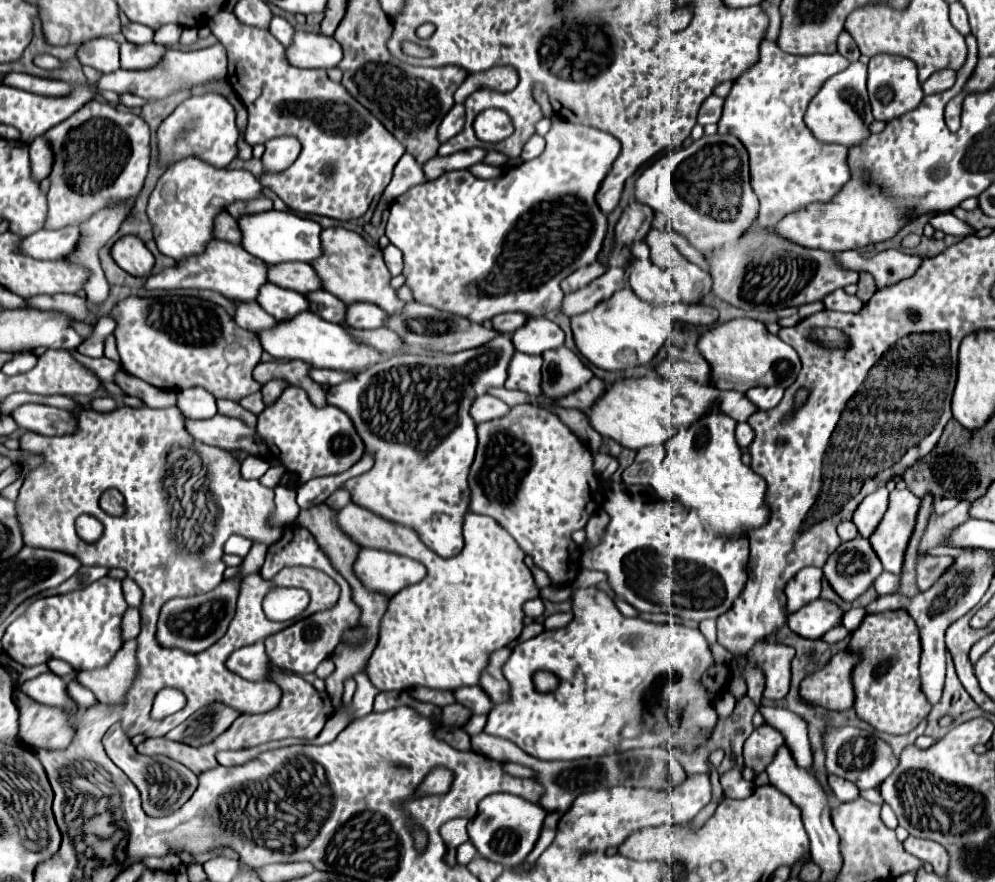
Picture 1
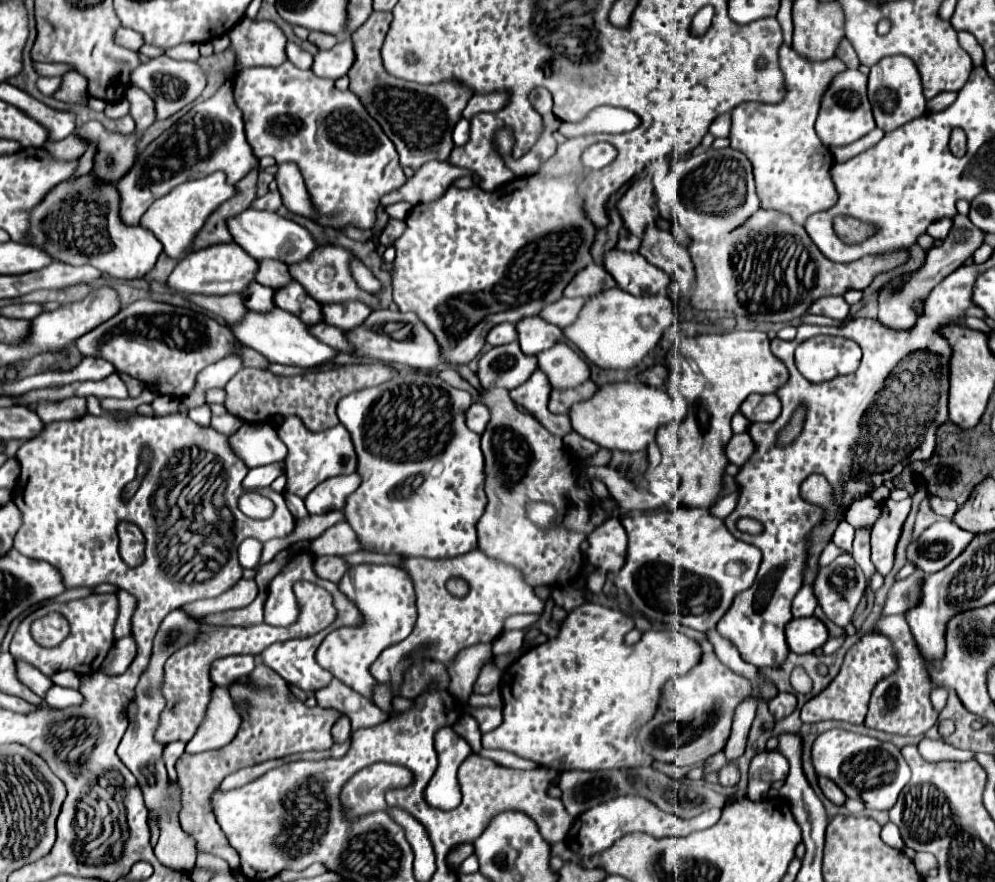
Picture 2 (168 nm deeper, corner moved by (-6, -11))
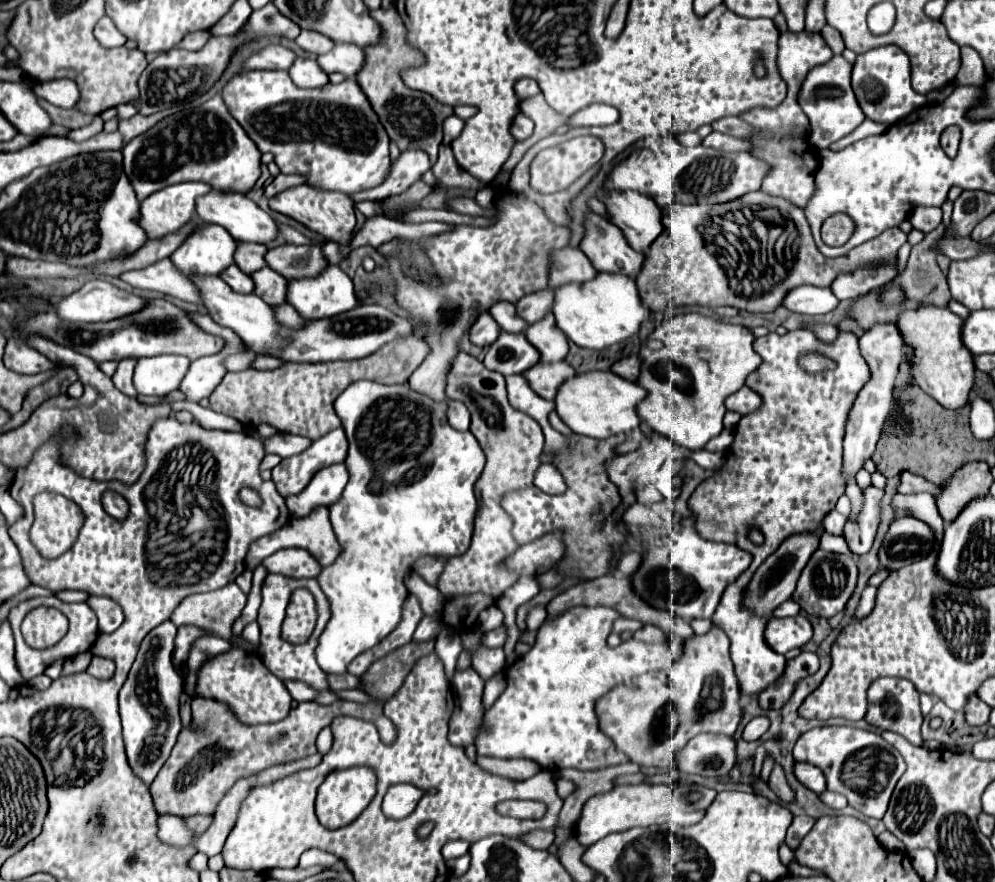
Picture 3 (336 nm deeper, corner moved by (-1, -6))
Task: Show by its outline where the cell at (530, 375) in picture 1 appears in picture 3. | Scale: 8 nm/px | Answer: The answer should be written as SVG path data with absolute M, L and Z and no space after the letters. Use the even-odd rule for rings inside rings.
M523 374L517 376L507 376L507 394L509 402L515 410L521 410L535 418L539 426L543 428L545 434L545 452L555 454L555 466L563 474L569 490L563 496L547 496L547 494L507 494L501 502L505 512L513 516L513 536L517 538L519 544L533 542L541 538L547 532L553 530L563 530L565 532L565 558L559 562L559 570L565 572L567 576L577 576L577 578L597 578L605 576L609 570L609 560L613 554L613 546L625 542L625 530L611 524L611 526L601 526L601 522L613 512L613 508L621 502L617 486L607 478L605 472L605 460L615 456L613 448L627 440L627 436L611 436L607 440L593 440L585 436L573 436L567 438L561 432L557 432L549 424L549 414L555 410L555 402L543 400L537 396Z

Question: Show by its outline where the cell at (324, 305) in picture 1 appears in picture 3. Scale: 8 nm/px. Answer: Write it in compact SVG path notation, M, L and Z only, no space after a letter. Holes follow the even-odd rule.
M261 268L251 274L255 282L255 294L265 300L269 306L281 306L287 302L287 278L273 272L271 268Z

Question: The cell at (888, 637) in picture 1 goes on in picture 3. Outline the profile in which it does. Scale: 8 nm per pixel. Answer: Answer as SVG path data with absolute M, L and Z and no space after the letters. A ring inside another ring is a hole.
M877 678L867 690L867 698L869 698L869 710L865 714L865 720L869 724L873 724L881 730L893 730L893 732L905 736L911 744L921 746L923 714L919 708L919 692L913 686L913 682L909 682L905 678Z

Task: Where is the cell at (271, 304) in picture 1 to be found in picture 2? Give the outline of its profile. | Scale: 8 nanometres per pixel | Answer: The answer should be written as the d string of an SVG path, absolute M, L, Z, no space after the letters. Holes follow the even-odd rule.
M250 283L242 293L240 293L244 305L252 311L270 311L274 309L274 291L270 287L264 287L260 283Z

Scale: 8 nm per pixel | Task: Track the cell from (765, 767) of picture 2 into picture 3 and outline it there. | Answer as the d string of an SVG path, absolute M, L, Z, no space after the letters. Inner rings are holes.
M775 764L775 766L773 766L771 778L769 778L769 786L773 788L775 794L779 794L779 798L783 798L783 800L793 800L793 790L789 788L789 784L787 784L787 780L785 780L785 772L783 772L781 764Z

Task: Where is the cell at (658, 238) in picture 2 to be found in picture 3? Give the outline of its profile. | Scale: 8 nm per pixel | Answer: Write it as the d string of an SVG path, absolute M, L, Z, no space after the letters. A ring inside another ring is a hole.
M601 190L601 200L617 228L621 228L629 246L637 252L647 252L663 230L661 210L655 200L637 192L607 192Z

